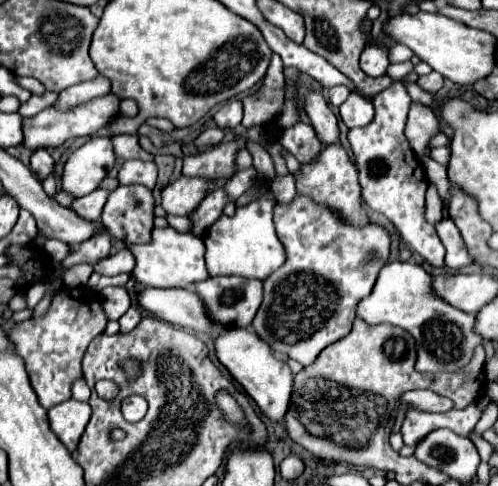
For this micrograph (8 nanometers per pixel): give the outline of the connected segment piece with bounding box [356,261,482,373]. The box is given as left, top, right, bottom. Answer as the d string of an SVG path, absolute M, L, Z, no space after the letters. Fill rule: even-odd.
M414 261L386 263L386 267L380 269L372 293L358 303L356 315L370 327L390 323L406 329L418 343L416 369L420 373L460 371L460 367L464 367L468 359L472 359L472 351L482 343L482 339L472 331L474 317L456 307L448 307L448 303L444 303L442 299L436 299L430 285L432 277Z

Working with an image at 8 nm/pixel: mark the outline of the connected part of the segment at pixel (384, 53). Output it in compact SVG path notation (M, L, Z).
M370 41L362 55L360 55L360 67L366 75L370 77L380 77L380 75L386 75L388 71L388 65L390 65L390 59L388 59L388 47L384 43L378 43L378 41Z

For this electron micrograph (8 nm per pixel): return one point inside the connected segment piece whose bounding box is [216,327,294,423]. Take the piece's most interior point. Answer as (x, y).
(269, 382)

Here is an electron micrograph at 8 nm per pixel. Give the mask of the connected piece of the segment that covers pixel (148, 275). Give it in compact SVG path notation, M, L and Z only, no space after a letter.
M172 227L154 229L152 243L130 247L130 251L136 257L136 267L132 271L132 277L144 287L156 287L156 289L188 287L198 281L206 281L210 277L204 263L204 255L206 255L204 241L194 233L178 233Z

